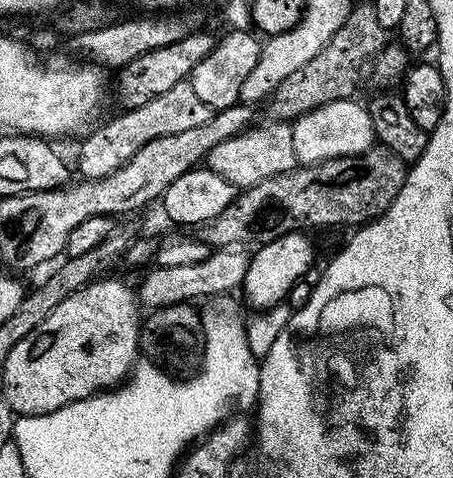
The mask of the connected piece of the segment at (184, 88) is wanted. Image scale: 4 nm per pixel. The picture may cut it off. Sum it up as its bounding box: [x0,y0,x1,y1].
[78,80,213,181]

